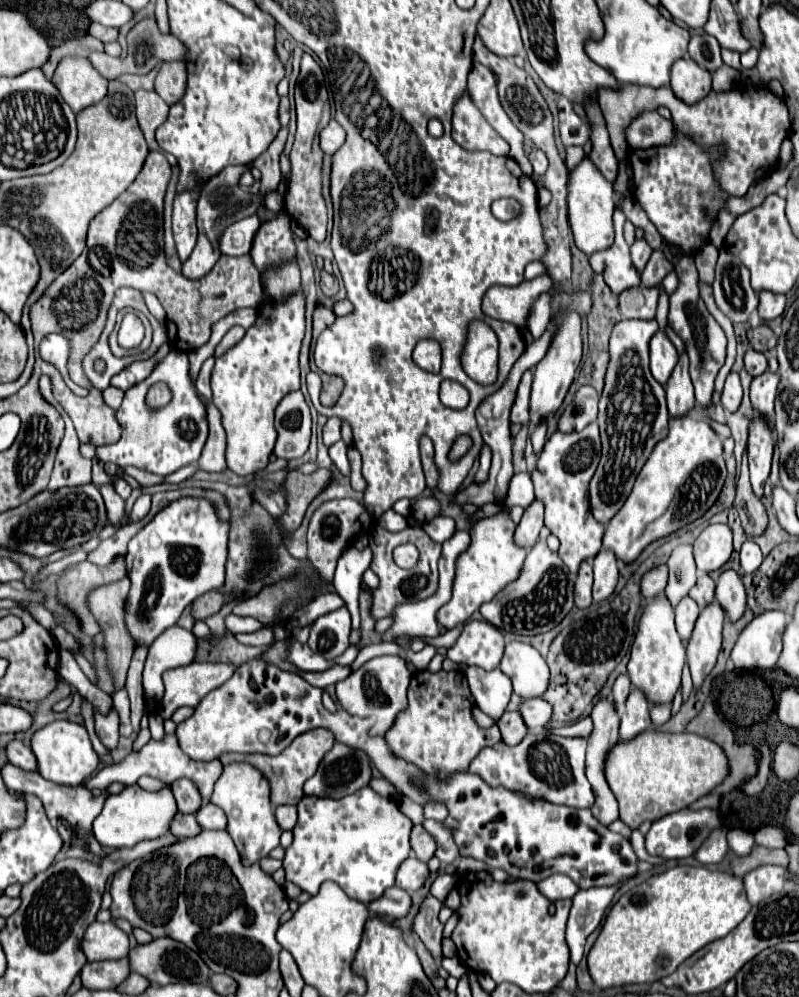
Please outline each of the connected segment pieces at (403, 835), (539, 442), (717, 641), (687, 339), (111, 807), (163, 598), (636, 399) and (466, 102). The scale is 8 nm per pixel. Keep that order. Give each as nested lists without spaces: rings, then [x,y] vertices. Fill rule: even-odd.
[[[370,787],[342,799],[302,797],[294,843],[286,849],[282,861],[286,879],[308,895],[316,895],[324,881],[334,881],[348,897],[372,903],[388,887],[394,887],[398,867],[412,855],[412,827],[414,823],[400,811],[394,799],[380,797]]]
[[[542,423],[542,425],[538,425],[536,429],[534,429],[534,433],[532,433],[532,447],[534,447],[534,453],[536,455],[540,455],[540,449],[544,447],[544,443],[546,443],[546,425]]]
[[[718,603],[702,609],[692,639],[686,647],[686,663],[692,673],[694,689],[700,689],[706,675],[714,669],[722,645],[722,621],[724,613]]]
[[[682,257],[678,261],[678,289],[670,295],[670,313],[668,313],[668,325],[674,329],[674,333],[684,341],[686,353],[690,357],[690,377],[694,383],[696,401],[700,405],[708,405],[712,391],[714,391],[714,379],[720,371],[720,367],[726,361],[726,335],[722,327],[714,321],[714,317],[708,313],[704,301],[698,295],[698,271],[694,267],[692,257]]]
[[[128,785],[122,793],[108,797],[102,813],[94,819],[94,835],[102,847],[134,847],[142,839],[154,839],[170,833],[170,823],[174,821],[176,813],[178,807],[168,785],[160,791],[144,791],[138,785]]]
[[[180,497],[128,543],[126,567],[132,587],[126,601],[126,625],[136,643],[150,645],[198,595],[224,585],[228,533],[230,521],[220,519],[206,497]]]
[[[622,319],[610,335],[610,363],[598,413],[602,459],[590,481],[590,511],[602,525],[620,511],[654,445],[668,435],[670,415],[666,409],[666,393],[650,373],[650,339],[656,331],[656,321]]]
[[[464,91],[454,105],[452,139],[468,151],[490,151],[494,155],[508,155],[508,143],[484,119],[468,91]]]

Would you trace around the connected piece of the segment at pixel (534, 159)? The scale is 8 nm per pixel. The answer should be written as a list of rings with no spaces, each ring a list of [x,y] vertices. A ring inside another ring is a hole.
[[[532,149],[528,157],[530,157],[530,163],[534,167],[534,173],[536,175],[544,175],[546,169],[548,169],[548,157],[542,151],[538,151],[538,149]]]

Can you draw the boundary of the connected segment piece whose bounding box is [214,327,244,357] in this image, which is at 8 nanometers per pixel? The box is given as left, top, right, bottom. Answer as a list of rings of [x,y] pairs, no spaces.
[[[232,327],[232,329],[224,335],[224,339],[216,345],[214,357],[220,357],[220,355],[222,355],[222,353],[226,353],[234,343],[238,343],[238,341],[242,339],[242,333],[244,333],[244,329],[242,329],[242,327]]]

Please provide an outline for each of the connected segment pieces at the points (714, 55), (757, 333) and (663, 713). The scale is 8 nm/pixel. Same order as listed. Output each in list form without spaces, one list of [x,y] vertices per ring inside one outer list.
[[[702,33],[702,35],[692,35],[690,45],[688,45],[688,53],[690,57],[702,65],[704,69],[710,69],[714,73],[714,69],[718,69],[722,65],[720,59],[720,45],[716,41],[716,37]]]
[[[760,325],[760,327],[748,331],[748,341],[752,343],[752,347],[754,347],[756,351],[766,353],[766,351],[770,351],[770,349],[776,347],[778,337],[774,335],[774,331],[772,331],[768,325]]]
[[[654,705],[650,707],[650,717],[652,717],[652,725],[660,727],[670,719],[670,705]]]

